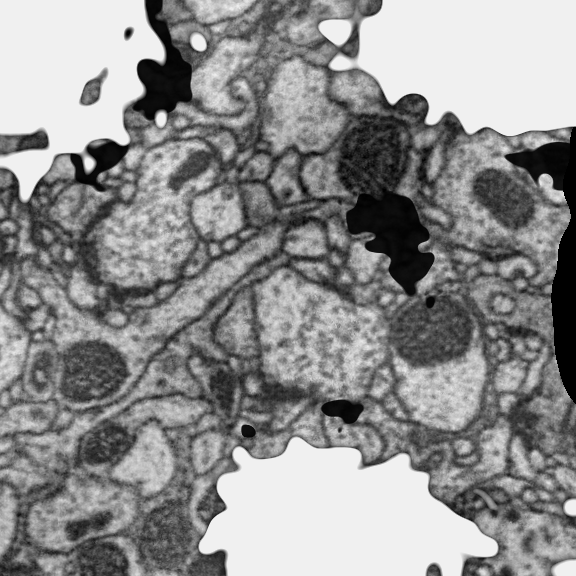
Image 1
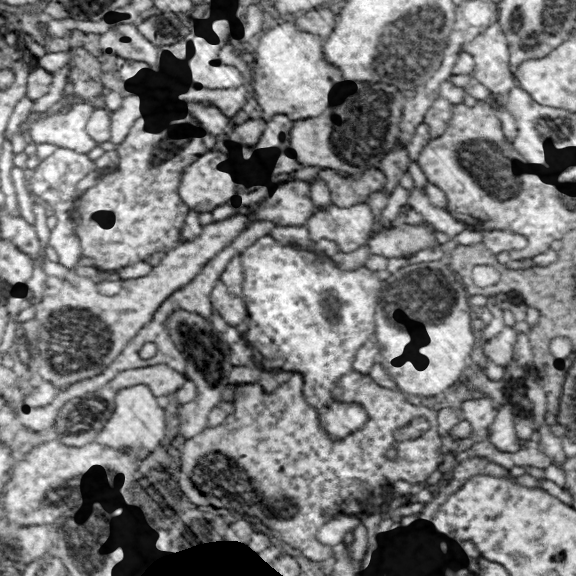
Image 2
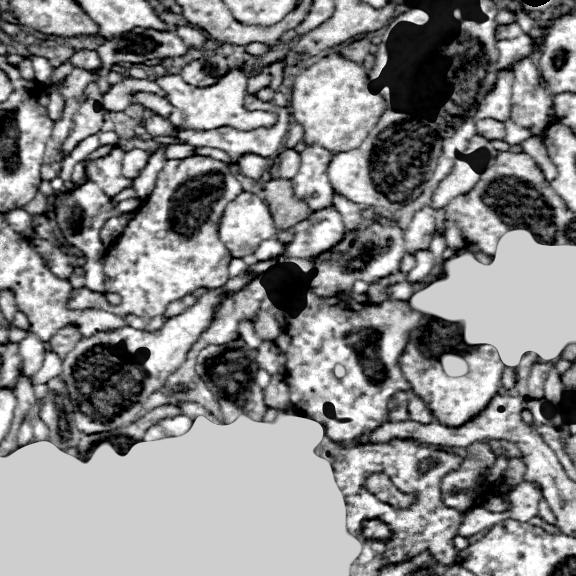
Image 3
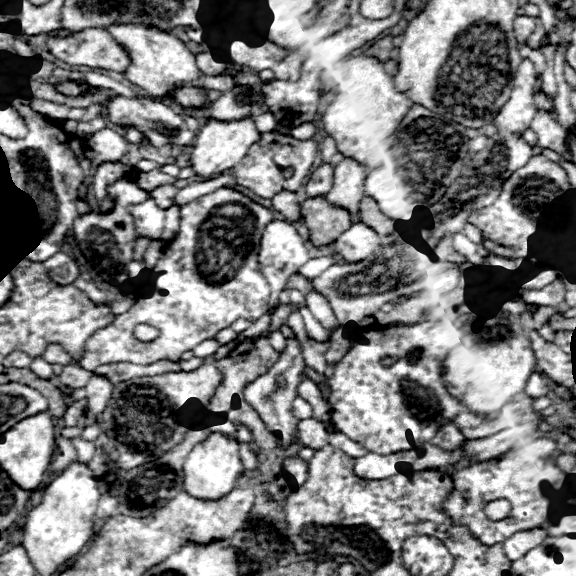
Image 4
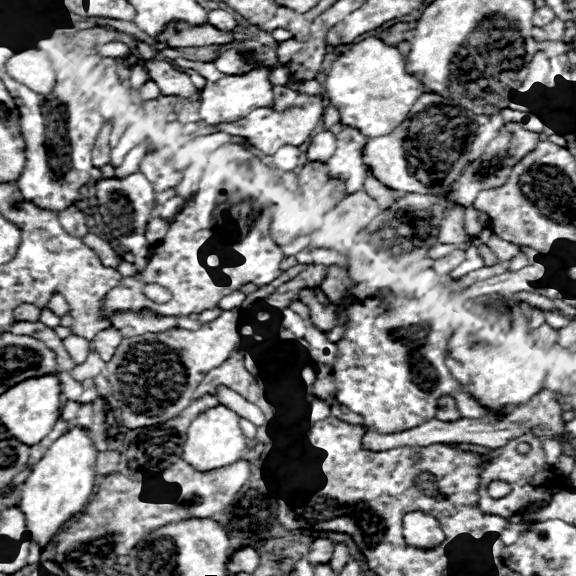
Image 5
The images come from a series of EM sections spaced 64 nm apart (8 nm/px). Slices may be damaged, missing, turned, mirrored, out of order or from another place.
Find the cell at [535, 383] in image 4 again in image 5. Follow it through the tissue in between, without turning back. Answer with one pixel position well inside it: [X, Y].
[554, 381]

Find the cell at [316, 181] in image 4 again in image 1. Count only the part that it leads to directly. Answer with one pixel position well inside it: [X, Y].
[259, 168]

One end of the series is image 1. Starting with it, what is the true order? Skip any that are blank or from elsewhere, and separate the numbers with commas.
1, 2, 3, 5, 4

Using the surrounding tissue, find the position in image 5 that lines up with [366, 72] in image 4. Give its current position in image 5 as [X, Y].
[384, 50]

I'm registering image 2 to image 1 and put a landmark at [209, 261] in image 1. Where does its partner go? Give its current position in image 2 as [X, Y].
[196, 231]

